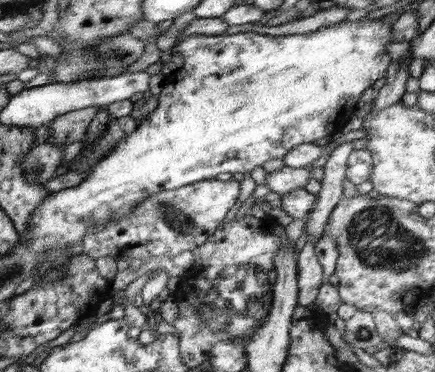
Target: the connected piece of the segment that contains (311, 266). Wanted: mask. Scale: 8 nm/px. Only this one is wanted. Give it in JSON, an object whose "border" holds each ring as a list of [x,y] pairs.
{"border":[[[307,241],[297,257],[298,305],[306,307],[316,300],[323,284],[323,269],[315,254],[315,241]]]}

